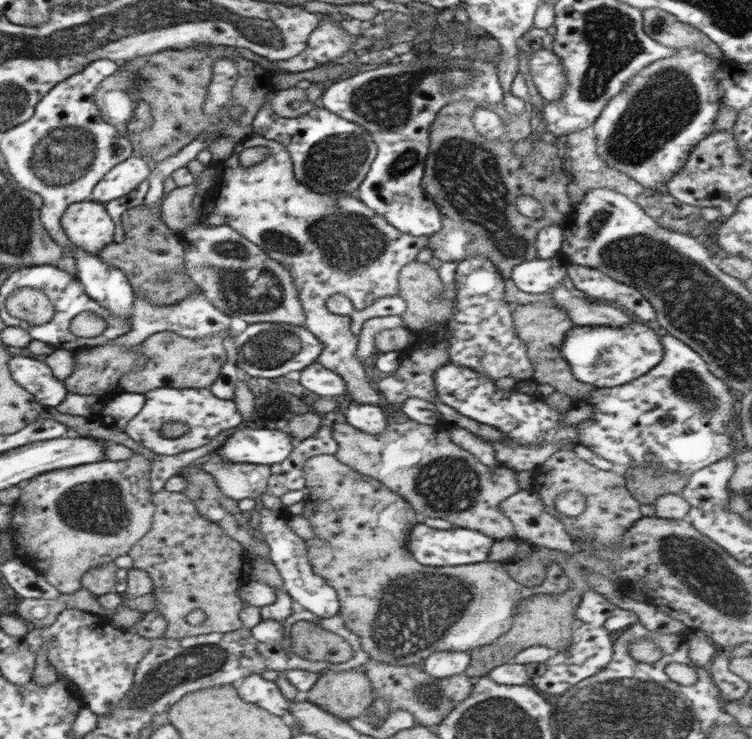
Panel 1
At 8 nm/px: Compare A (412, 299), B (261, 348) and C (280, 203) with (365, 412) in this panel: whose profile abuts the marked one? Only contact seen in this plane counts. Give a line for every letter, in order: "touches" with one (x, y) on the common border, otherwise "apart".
A: apart
B: apart
C: touches (372, 405)

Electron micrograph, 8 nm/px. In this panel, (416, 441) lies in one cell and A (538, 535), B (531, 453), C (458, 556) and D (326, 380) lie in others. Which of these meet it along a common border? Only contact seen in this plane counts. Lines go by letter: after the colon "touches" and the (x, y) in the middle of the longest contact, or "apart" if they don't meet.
A: touches (504, 515)
B: touches (507, 468)
C: touches (476, 531)
D: apart

